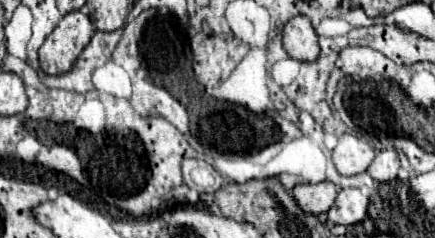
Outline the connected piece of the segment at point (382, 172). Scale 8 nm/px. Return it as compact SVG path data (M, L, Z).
M384 149L376 153L376 159L372 161L372 165L368 167L368 173L374 181L392 181L396 179L400 169L400 159L398 153L394 149Z

